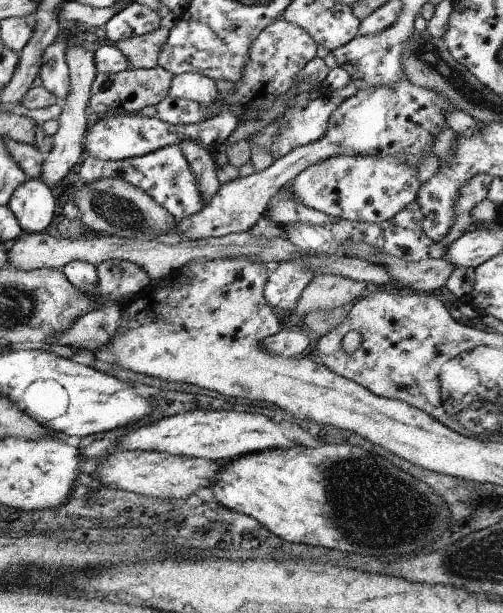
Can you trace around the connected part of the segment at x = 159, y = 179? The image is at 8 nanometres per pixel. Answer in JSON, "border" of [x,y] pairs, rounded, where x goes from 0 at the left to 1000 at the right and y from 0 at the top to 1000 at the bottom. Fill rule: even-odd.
{"border":[[[356,237],[316,241],[286,254],[237,263],[209,263],[177,254],[159,268],[159,281],[151,284],[151,289],[155,300],[163,302],[189,299],[191,294],[229,292],[231,289],[247,292],[266,303],[280,305],[354,361],[394,349],[408,334],[402,320],[398,320],[398,310],[394,310],[390,289],[382,284]]]}

